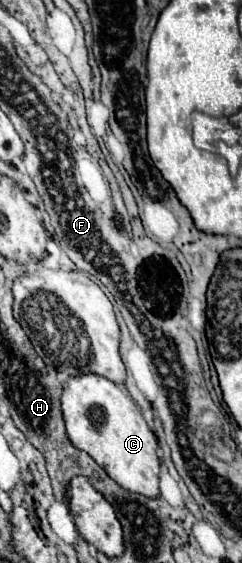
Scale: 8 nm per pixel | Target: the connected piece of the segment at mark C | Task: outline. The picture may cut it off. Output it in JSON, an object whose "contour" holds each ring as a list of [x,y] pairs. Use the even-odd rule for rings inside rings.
{"contour":[[[84,374],[80,378],[70,378],[60,400],[66,432],[76,448],[88,452],[124,490],[146,498],[160,496],[160,458],[156,454],[156,436],[142,410],[122,386],[116,386],[98,374]]]}

